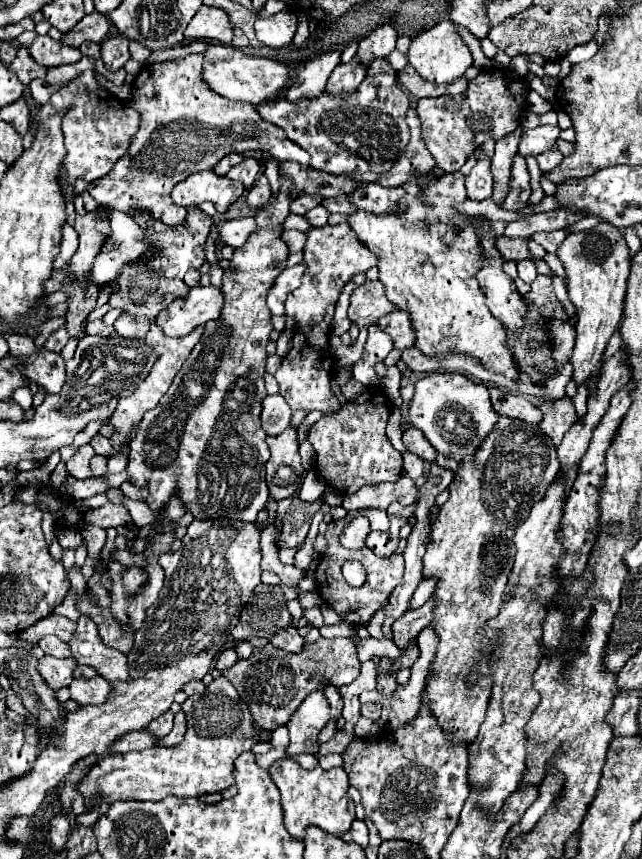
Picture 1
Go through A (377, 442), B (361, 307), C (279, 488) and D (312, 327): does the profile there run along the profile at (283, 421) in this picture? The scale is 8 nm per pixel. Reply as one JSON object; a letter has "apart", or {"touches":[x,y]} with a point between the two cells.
{"A":"apart","B":"apart","C":{"touches":[278,434]},"D":{"touches":[286,401]}}

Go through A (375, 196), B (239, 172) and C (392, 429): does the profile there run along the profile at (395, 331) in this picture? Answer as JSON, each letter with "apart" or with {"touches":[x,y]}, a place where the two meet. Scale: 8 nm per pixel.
{"A":"apart","B":"apart","C":"apart"}

